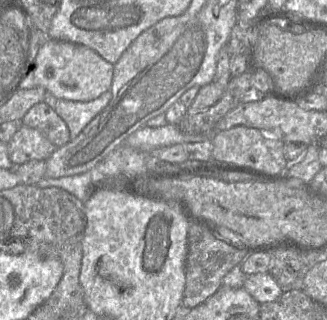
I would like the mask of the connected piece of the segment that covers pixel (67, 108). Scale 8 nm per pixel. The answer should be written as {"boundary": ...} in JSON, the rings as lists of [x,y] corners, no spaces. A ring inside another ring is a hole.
{"boundary":[[[108,90],[97,98],[85,102],[57,100],[55,111],[67,124],[70,140],[76,138],[84,127],[108,105],[111,96],[111,91]]]}

